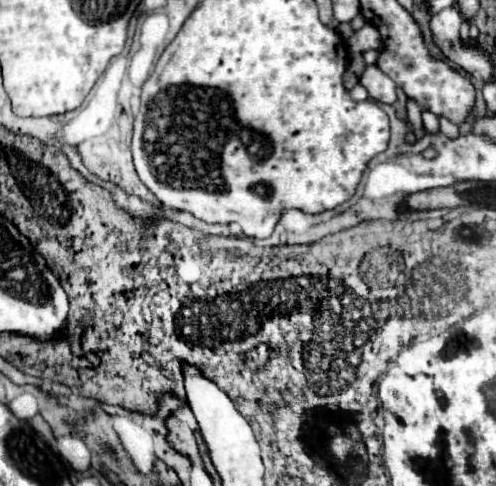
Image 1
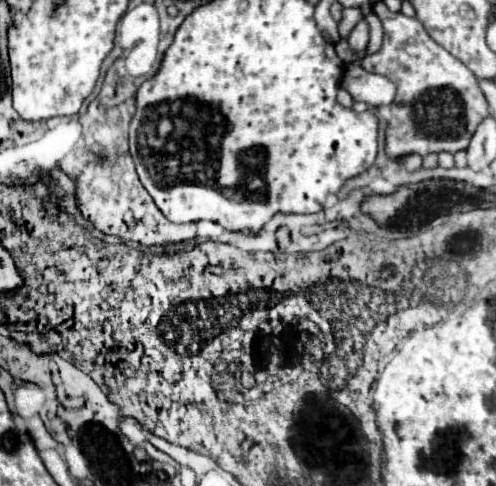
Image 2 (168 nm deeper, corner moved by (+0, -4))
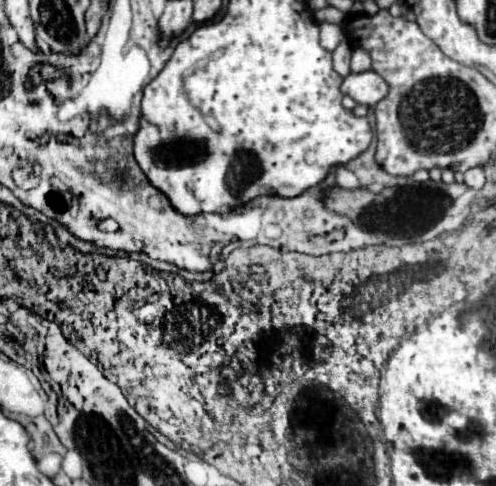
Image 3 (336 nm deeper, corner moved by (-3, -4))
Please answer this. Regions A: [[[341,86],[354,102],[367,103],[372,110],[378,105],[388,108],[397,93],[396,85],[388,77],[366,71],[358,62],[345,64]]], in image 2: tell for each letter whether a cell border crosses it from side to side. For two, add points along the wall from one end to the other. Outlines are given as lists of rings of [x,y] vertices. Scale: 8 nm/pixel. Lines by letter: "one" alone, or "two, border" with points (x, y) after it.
A: one

